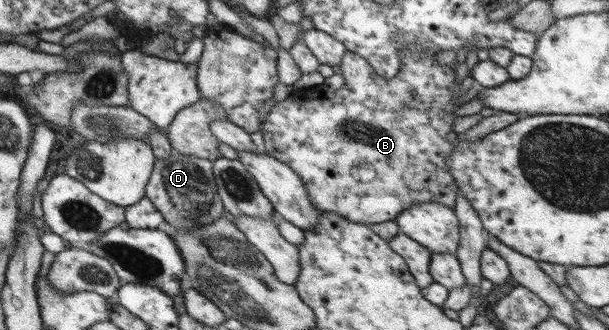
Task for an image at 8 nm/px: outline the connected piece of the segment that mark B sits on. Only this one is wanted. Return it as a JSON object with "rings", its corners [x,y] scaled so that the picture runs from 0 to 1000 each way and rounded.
{"rings":[[[691,136],[663,139],[662,164],[658,164],[658,185],[662,185],[663,197],[658,200],[655,221],[649,227],[649,239],[622,239],[622,230],[616,227],[616,215],[606,221],[606,209],[609,209],[606,197],[603,197],[603,215],[593,215],[593,239],[586,239],[588,167],[573,167],[573,155],[570,155],[570,185],[563,173],[558,191],[562,227],[567,236],[565,261],[552,276],[545,273],[537,255],[534,255],[534,276],[517,264],[511,276],[511,309],[507,306],[507,270],[494,267],[494,276],[481,282],[478,294],[453,312],[438,345],[437,367],[429,394],[435,436],[432,461],[470,494],[476,512],[481,512],[483,524],[491,530],[491,539],[498,545],[501,567],[504,567],[507,606],[525,636],[553,645],[553,652],[560,652],[560,658],[567,658],[573,670],[608,682],[632,670],[647,670],[658,639],[678,627],[681,615],[714,609],[741,630],[747,627],[752,567],[737,518],[739,509],[734,503],[734,482],[741,476],[741,464],[744,464],[749,439],[749,406],[744,400],[744,379],[747,379],[747,361],[752,355],[747,348],[747,336],[755,327],[754,264],[757,264],[757,255],[750,252],[750,221],[737,194],[724,197],[724,191],[718,188],[718,161],[711,158],[711,152],[701,145],[695,152]]]}

